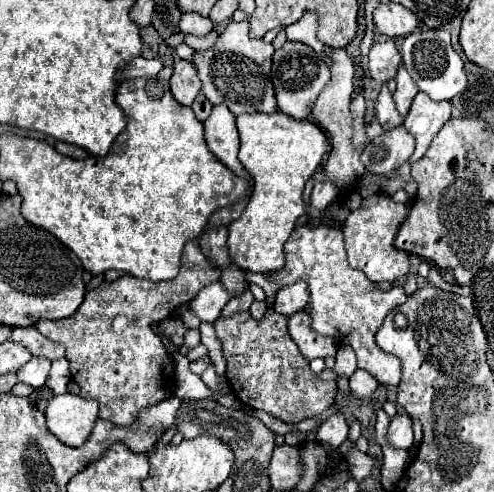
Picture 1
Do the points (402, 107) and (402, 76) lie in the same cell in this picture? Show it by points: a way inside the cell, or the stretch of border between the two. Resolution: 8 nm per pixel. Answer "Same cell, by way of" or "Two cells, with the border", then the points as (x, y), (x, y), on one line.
Same cell, by way of (405, 92)

